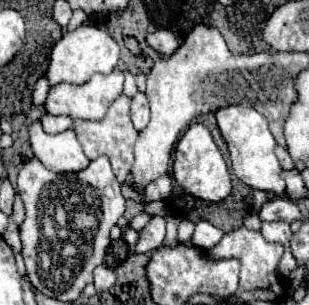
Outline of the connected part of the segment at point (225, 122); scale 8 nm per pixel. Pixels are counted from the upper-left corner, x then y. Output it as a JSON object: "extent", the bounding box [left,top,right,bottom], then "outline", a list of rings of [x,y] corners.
{"extent":[215,105,283,197],"outline":[[[243,105],[221,107],[215,111],[215,119],[223,139],[229,145],[231,165],[239,181],[243,181],[247,187],[261,189],[261,191],[273,193],[275,197],[281,197],[283,195],[283,179],[279,177],[281,165],[273,153],[275,139],[267,127],[267,119],[261,113],[257,113],[253,107],[243,107]]]}

